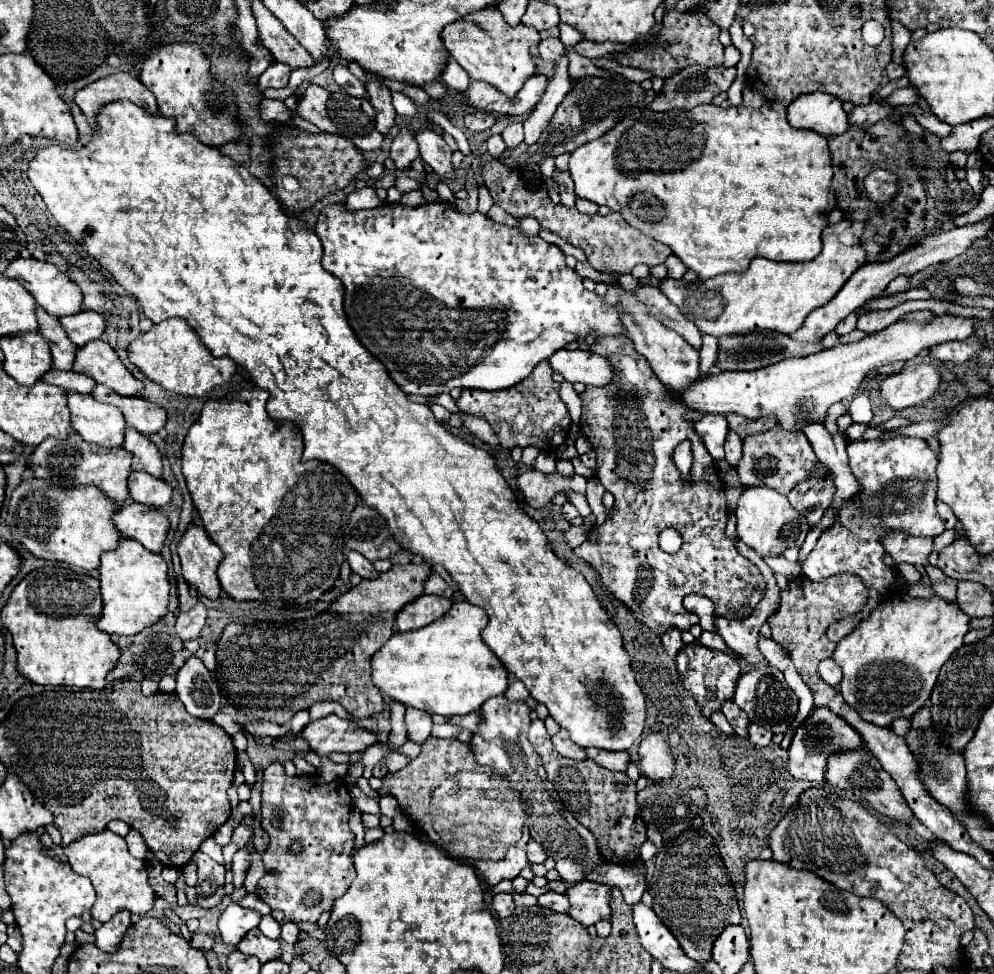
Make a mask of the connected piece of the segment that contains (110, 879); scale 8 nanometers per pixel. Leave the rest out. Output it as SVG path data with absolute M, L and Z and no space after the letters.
M105 829L101 833L85 835L85 837L73 841L71 845L67 845L63 849L63 853L67 855L67 863L71 865L71 869L75 873L83 875L83 877L89 877L93 887L95 887L95 891L97 891L95 905L91 907L93 919L105 923L119 911L145 915L153 907L155 891L151 889L151 885L147 881L145 861L135 859L129 853L127 843L125 843L123 837L119 837L113 831Z

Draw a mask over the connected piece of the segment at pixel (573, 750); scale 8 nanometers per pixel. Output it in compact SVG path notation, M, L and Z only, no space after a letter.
M561 729L555 737L553 737L553 745L555 745L555 749L561 753L561 755L565 755L565 757L571 757L571 759L587 759L587 753L585 753L585 749L581 749L579 745L575 745L571 739L569 739L569 735L567 735L567 731L565 729Z

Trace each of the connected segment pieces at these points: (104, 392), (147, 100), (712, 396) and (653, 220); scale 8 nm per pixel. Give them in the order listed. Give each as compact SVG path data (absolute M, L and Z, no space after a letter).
M97 385L91 395L101 403L111 403L111 405L119 407L125 415L127 425L137 429L143 435L153 435L159 429L163 429L167 423L167 411L147 399L123 397L103 385Z
M123 71L107 75L99 81L93 81L75 93L75 103L81 107L91 127L95 127L97 111L103 105L111 101L119 101L119 99L129 99L137 103L139 107L143 107L145 111L157 113L155 95L137 77L133 77L131 73L123 73Z
M941 315L933 317L929 323L901 319L879 333L867 335L857 343L823 349L809 357L785 359L783 363L775 363L757 371L727 371L717 375L703 375L703 379L699 379L699 383L691 383L687 391L671 391L671 399L679 399L689 409L707 415L737 413L749 419L775 415L777 423L783 429L801 431L805 423L825 421L827 409L833 403L853 397L863 377L871 369L883 367L899 359L909 361L917 357L923 349L945 341L963 341L971 335L975 335L975 325L967 317Z
M767 103L759 109L753 107L715 107L715 105L697 105L695 109L671 109L667 113L655 113L655 111L643 111L639 115L631 115L617 123L607 135L585 143L583 147L577 147L569 161L569 173L575 181L575 193L577 197L583 197L597 205L607 205L611 211L619 211L623 219L639 229L641 233L665 243L671 247L673 255L677 255L683 265L699 275L699 279L717 277L723 273L739 273L745 271L753 257L767 257L771 261L811 261L821 251L821 231L829 223L831 213L831 155L827 147L827 139L821 135L815 135L815 131L797 131L791 129L785 115L787 107L781 103Z

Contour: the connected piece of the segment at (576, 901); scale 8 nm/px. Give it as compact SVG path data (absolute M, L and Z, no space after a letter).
M575 883L565 891L571 911L567 911L575 921L583 923L585 927L595 925L599 919L609 917L609 901L611 901L611 889L607 885L599 883Z

